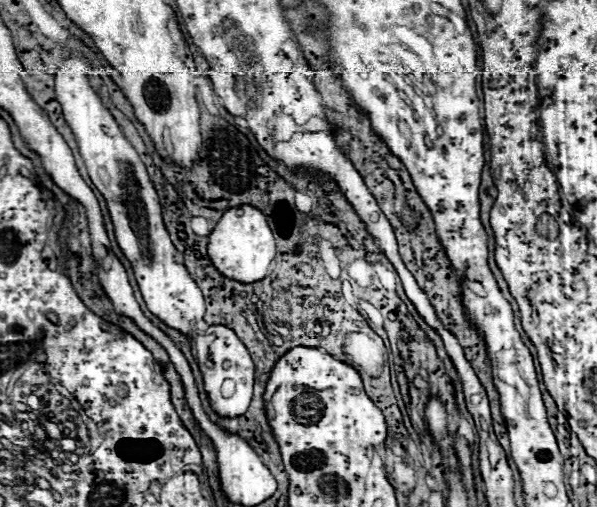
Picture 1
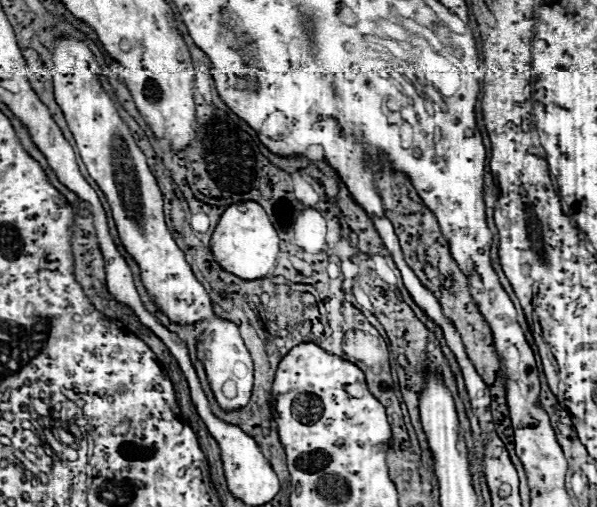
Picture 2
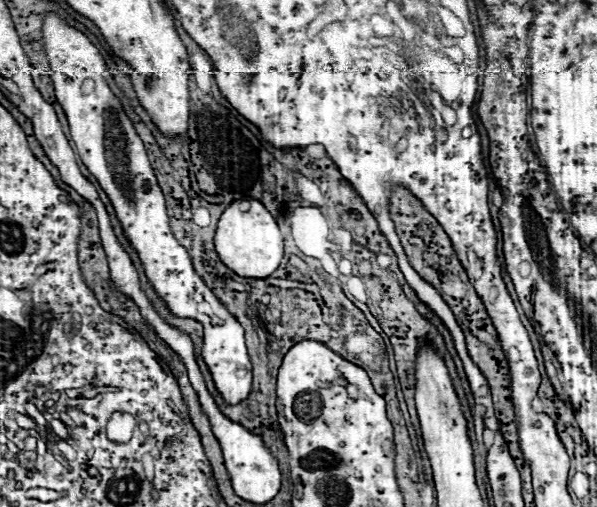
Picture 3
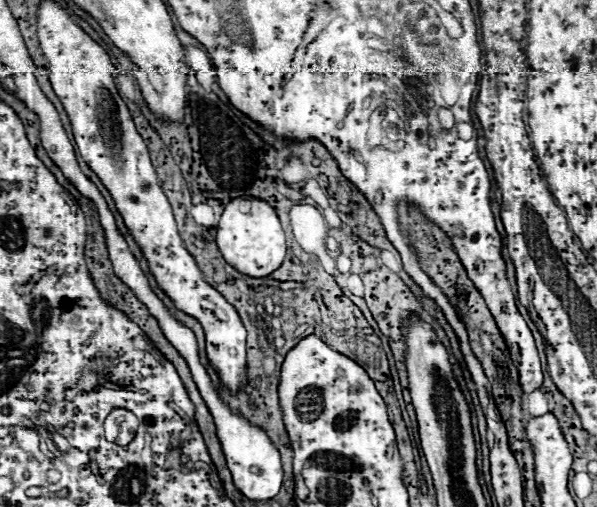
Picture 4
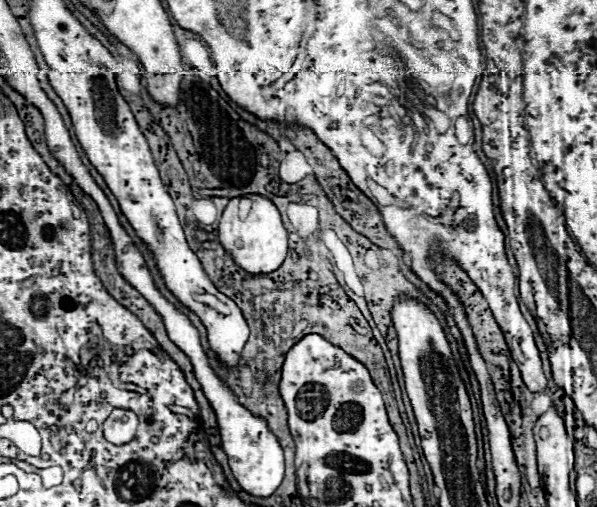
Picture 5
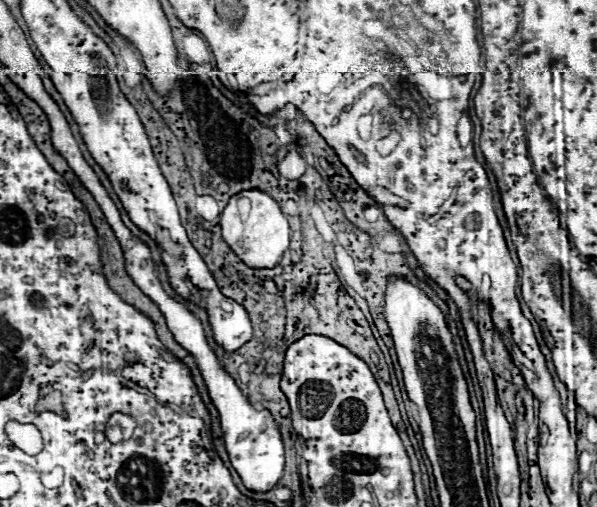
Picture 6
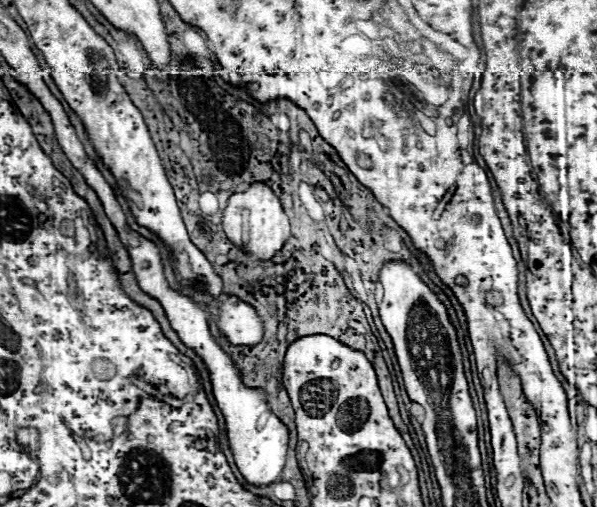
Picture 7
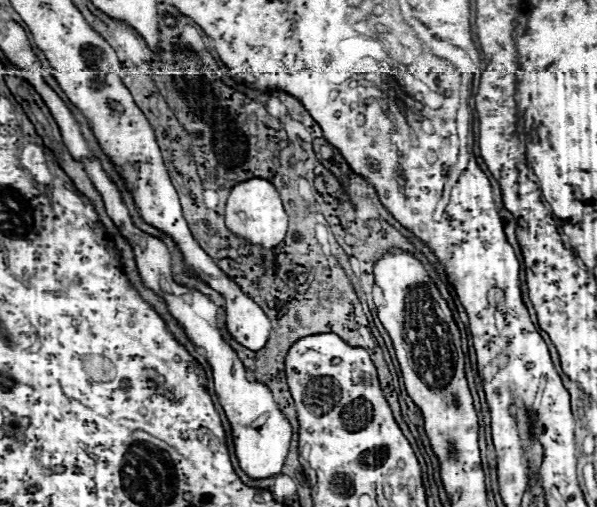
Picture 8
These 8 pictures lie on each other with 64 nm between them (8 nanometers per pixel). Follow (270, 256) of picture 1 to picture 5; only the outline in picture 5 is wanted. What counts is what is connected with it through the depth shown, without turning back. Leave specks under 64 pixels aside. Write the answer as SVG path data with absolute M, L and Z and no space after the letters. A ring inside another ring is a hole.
M248 194L244 196L250 200L250 210L242 218L242 196L232 198L220 218L218 238L224 246L224 250L236 260L240 268L254 274L274 272L280 268L280 264L286 258L288 252L288 232L282 224L278 208L272 204L272 200L260 196L260 194Z

